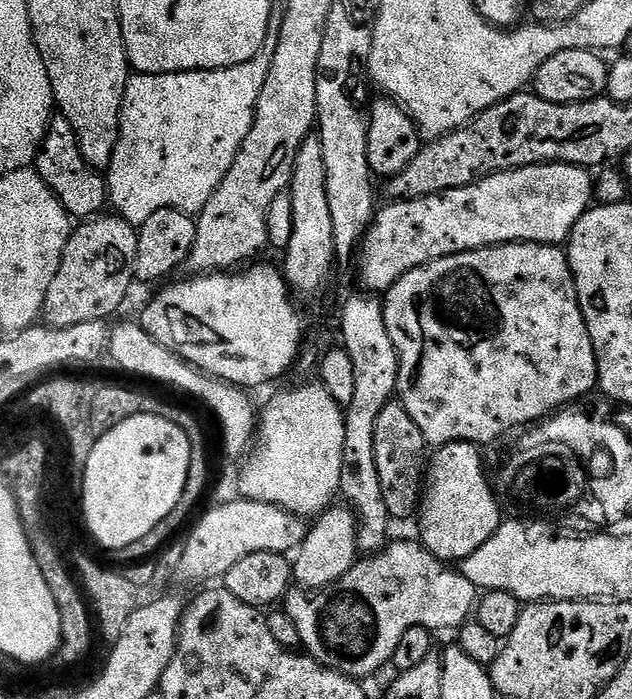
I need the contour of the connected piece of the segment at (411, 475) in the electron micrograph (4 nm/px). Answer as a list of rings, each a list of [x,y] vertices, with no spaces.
[[[398,402],[388,404],[378,422],[374,425],[374,463],[378,465],[378,479],[382,485],[382,499],[393,521],[410,521],[417,515],[420,507],[421,485],[424,483],[426,453],[429,444],[425,442],[422,430],[414,426],[414,418],[406,414]]]

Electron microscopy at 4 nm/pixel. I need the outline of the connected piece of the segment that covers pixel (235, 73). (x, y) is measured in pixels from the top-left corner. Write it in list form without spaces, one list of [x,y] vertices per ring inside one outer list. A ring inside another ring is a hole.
[[[273,2],[264,49],[250,58],[250,62],[205,72],[129,75],[120,111],[118,146],[114,146],[114,158],[106,169],[108,199],[124,220],[139,226],[154,214],[154,210],[163,208],[198,214],[206,202],[210,202],[214,190],[218,190],[222,178],[226,178],[242,142],[246,142],[250,126],[254,126],[258,94],[262,94],[262,86],[266,86],[266,74],[270,74],[274,50],[278,50],[278,34],[283,21],[284,4]]]

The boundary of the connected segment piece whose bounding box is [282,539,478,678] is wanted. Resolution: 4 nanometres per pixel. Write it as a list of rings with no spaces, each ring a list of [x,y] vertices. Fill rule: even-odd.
[[[413,539],[389,543],[379,552],[357,559],[354,567],[328,588],[311,592],[299,586],[293,587],[283,601],[282,608],[290,618],[294,618],[294,626],[298,626],[300,648],[307,655],[343,676],[365,678],[374,675],[383,664],[387,665],[391,661],[394,650],[398,650],[398,641],[402,634],[406,634],[406,630],[419,627],[459,630],[477,611],[477,605],[478,590],[470,578],[466,578],[463,571],[436,558],[423,544]]]

